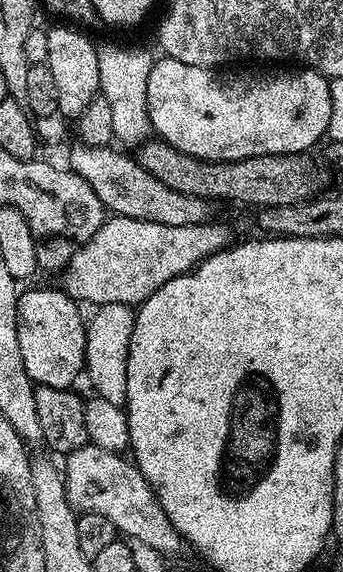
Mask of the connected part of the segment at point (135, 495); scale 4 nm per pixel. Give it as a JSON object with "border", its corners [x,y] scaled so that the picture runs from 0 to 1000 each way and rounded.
{"border":[[[259,771],[222,788],[201,790],[184,804],[187,813],[181,809],[181,832],[204,886],[233,897],[297,897],[297,904],[332,911],[353,937],[376,935],[362,939],[399,942],[414,955],[466,970],[519,969],[531,958],[531,937],[513,930],[507,918],[496,918],[496,904],[484,904],[455,864],[443,860],[443,850],[397,818],[394,808],[359,801],[359,794],[277,781]]]}

